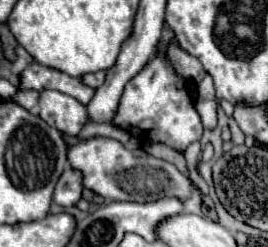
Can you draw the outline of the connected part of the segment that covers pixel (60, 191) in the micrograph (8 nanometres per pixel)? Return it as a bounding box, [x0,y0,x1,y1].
[53,167,83,207]

